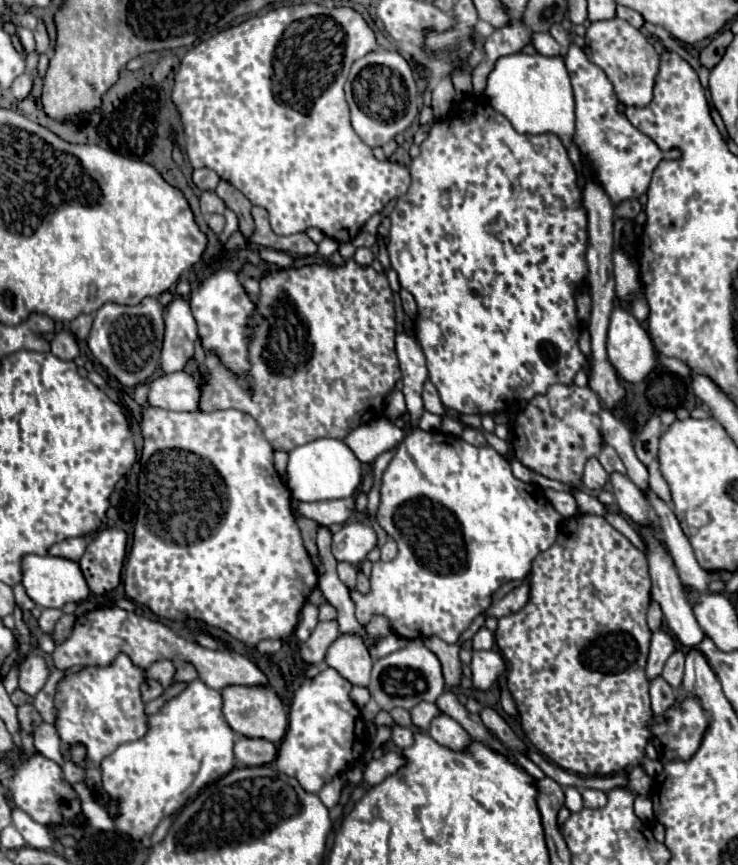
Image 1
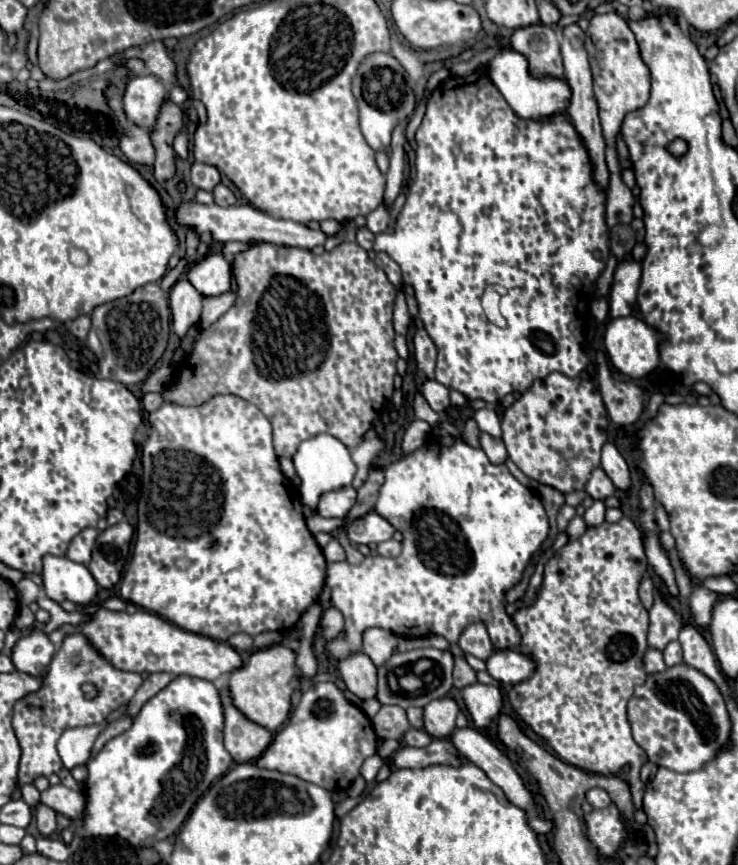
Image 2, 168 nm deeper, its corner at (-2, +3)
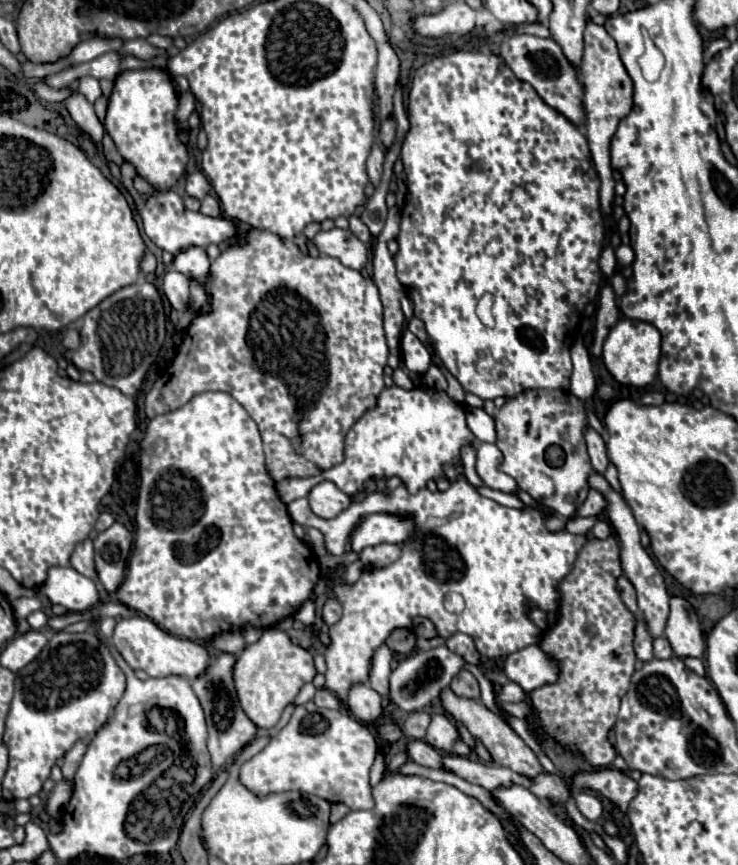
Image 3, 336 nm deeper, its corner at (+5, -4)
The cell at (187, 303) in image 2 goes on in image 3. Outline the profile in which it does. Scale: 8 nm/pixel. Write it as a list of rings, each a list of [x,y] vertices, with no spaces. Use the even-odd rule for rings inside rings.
[[[167,271],[165,283],[163,283],[163,293],[175,311],[187,311],[189,309],[189,305],[191,305],[189,279],[185,275],[181,275],[177,271]]]

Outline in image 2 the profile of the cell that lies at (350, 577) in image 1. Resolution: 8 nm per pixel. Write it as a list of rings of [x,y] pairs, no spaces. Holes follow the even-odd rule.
[[[334,538],[334,540],[330,540],[324,548],[322,548],[322,552],[324,552],[324,556],[326,556],[326,560],[328,562],[342,562],[342,560],[346,560],[346,554],[344,554],[344,548],[340,546],[340,542]]]

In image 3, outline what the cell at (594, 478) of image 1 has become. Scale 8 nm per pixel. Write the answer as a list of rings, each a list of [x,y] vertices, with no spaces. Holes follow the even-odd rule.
[[[589,489],[589,495],[585,499],[585,503],[577,509],[577,517],[591,517],[591,515],[599,515],[603,509],[607,507],[607,501],[603,497],[603,493],[597,493],[597,489]]]

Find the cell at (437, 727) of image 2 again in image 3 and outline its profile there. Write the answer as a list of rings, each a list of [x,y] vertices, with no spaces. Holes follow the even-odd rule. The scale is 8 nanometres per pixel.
[[[443,713],[431,715],[431,723],[427,729],[425,741],[443,753],[451,753],[455,739],[459,739],[459,731],[457,731],[455,723]]]

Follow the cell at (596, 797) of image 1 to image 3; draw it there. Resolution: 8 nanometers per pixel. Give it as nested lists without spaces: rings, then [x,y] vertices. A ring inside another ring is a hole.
[[[577,793],[577,795],[575,795],[575,801],[577,801],[579,811],[581,811],[589,821],[599,821],[599,819],[601,819],[603,805],[601,805],[601,801],[599,801],[597,795],[593,795],[593,793]]]

